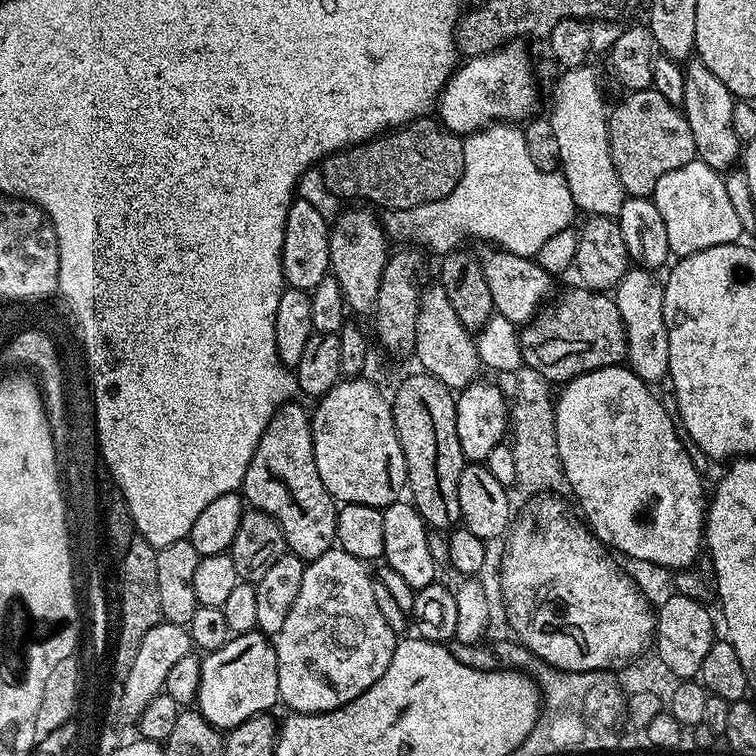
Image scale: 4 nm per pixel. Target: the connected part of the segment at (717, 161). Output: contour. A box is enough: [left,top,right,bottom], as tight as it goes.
[682,58,742,174]

